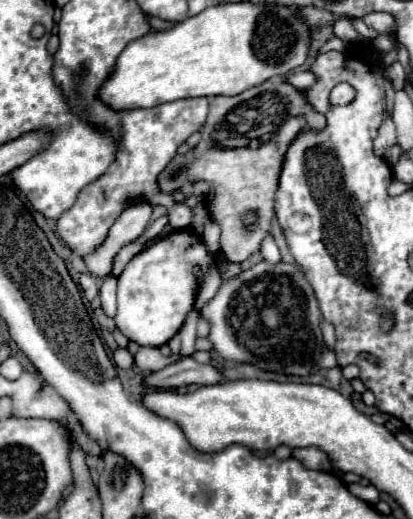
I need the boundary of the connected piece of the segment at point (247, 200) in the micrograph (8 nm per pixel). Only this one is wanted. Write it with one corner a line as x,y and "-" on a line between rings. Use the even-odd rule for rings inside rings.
273,77
235,97
209,97
209,115
201,129
201,141
169,161
157,179
159,191
175,193
187,181
207,181
211,185
207,197
209,217
221,227
221,247
229,261
243,261
259,251
261,239
269,235
271,219
275,217
273,195
283,155
295,135
307,127
325,127
325,117
313,111
301,91
281,77
-
249,211
257,213
259,221
245,225
241,219

